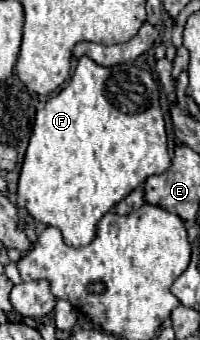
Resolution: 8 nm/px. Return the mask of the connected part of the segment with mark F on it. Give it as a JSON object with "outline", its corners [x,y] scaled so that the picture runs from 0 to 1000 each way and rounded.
{"outline":[[[410,165],[360,229],[310,253],[310,271],[240,288],[230,312],[180,335],[150,424],[110,476],[90,594],[170,647],[290,671],[330,718],[430,724],[480,700],[490,653],[540,618],[560,618],[670,553],[710,547],[750,518],[810,512],[840,494],[850,459],[830,429],[820,341],[800,324],[790,253],[760,218],[680,200],[670,188],[520,200],[440,165]]]}

